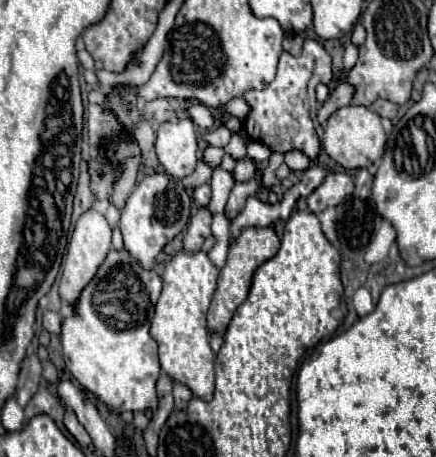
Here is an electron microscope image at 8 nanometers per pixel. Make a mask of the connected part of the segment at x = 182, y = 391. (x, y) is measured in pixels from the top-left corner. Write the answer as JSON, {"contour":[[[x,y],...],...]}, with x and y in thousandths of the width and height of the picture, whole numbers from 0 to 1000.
{"contour":[[[401,834],[397,838],[397,869],[401,869],[401,891],[406,895],[424,895],[429,882],[433,882],[433,873],[443,869],[443,860],[438,860],[438,851],[429,842]]]}

